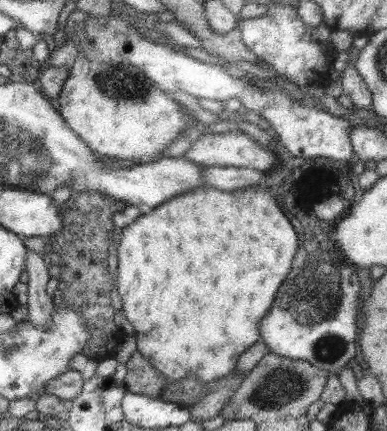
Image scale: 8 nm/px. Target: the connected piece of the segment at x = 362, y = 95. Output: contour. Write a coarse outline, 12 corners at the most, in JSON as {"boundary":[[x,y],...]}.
{"boundary":[[351,45],[349,65],[339,77],[353,110],[371,109],[371,92],[354,69],[359,50]]}

